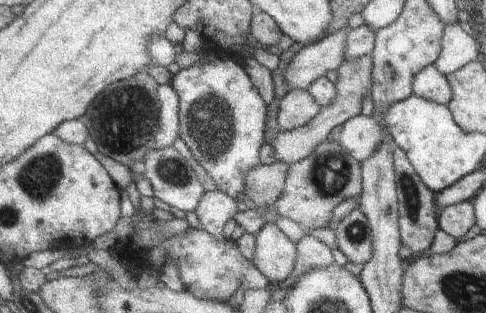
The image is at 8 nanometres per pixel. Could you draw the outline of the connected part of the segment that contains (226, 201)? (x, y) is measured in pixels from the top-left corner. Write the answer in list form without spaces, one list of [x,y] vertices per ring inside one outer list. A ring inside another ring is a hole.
[[[218,189],[206,192],[196,209],[196,215],[203,229],[211,232],[216,238],[222,238],[223,227],[226,227],[227,221],[234,219],[239,212],[237,202],[236,199]]]

